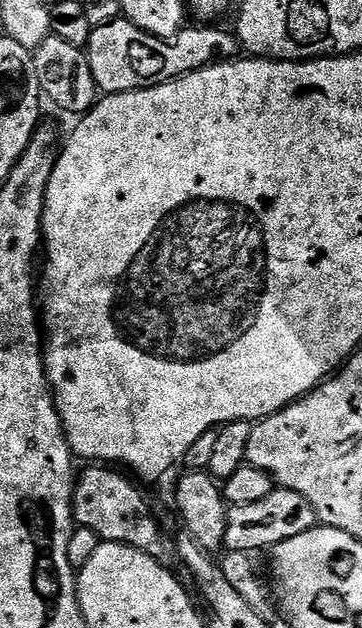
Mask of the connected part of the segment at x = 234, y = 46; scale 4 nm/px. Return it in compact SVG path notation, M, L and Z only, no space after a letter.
M125 20L95 25L90 42L85 46L86 59L99 91L123 94L129 90L143 90L171 82L181 74L196 72L215 62L233 62L239 57L237 33L221 30L218 24L187 25L173 38L157 38Z

